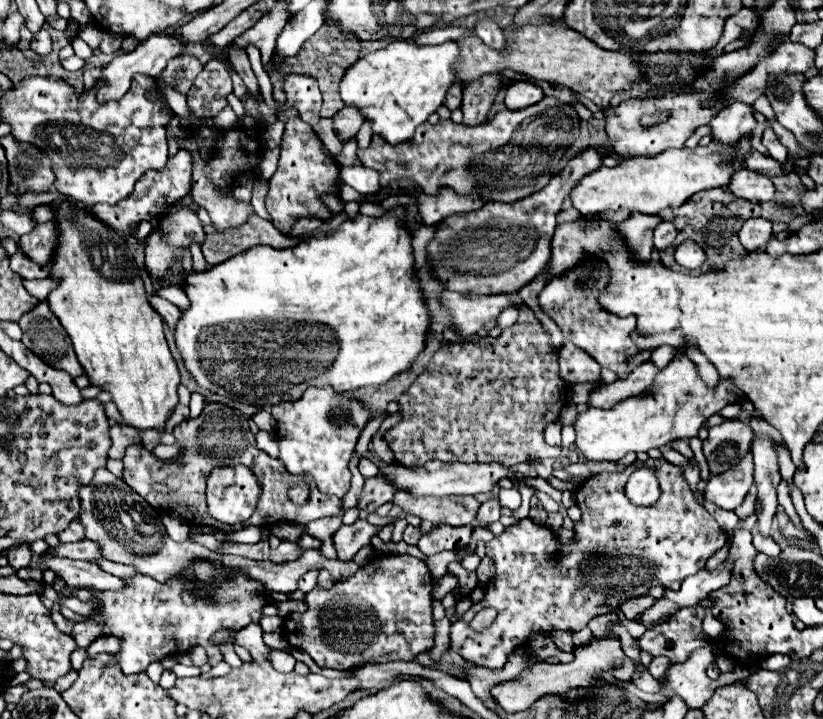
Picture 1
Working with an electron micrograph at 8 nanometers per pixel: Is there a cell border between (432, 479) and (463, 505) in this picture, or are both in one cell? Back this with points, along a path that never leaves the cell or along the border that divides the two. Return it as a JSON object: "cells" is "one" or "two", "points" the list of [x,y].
{"cells":"two","points":[[397,489],[407,490],[408,492],[411,492],[411,495],[416,496],[475,496]]}

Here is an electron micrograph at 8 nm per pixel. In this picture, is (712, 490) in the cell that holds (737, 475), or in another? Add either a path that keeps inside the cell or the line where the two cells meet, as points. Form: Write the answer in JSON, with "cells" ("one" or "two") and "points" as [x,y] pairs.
{"cells":"one","points":[[727,489]]}

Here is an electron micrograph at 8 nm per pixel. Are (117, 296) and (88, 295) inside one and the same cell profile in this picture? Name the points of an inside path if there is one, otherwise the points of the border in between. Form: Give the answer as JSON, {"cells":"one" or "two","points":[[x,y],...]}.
{"cells":"one","points":[[102,300]]}

